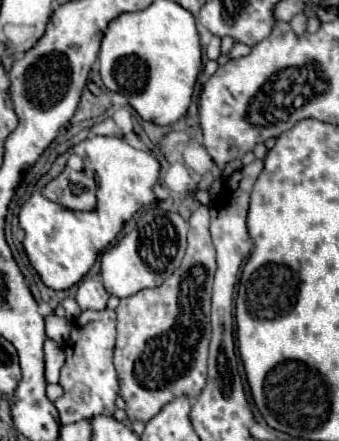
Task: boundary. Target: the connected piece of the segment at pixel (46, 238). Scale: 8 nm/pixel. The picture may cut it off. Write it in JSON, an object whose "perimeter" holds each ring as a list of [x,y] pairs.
{"perimeter":[[[90,136],[58,156],[54,164],[66,162],[72,152],[82,156],[86,168],[96,172],[96,208],[92,212],[74,212],[44,198],[42,188],[52,174],[58,174],[56,170],[36,184],[30,200],[20,208],[20,226],[26,232],[24,250],[42,282],[54,290],[66,290],[80,282],[96,262],[98,254],[116,240],[124,224],[142,206],[156,202],[152,188],[160,174],[160,162],[150,152],[136,150],[116,136]]]}

